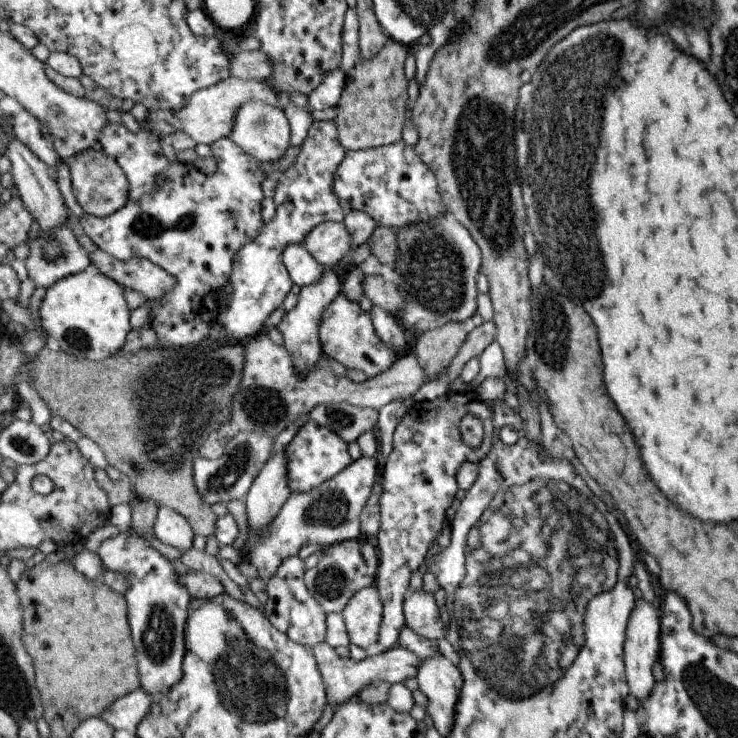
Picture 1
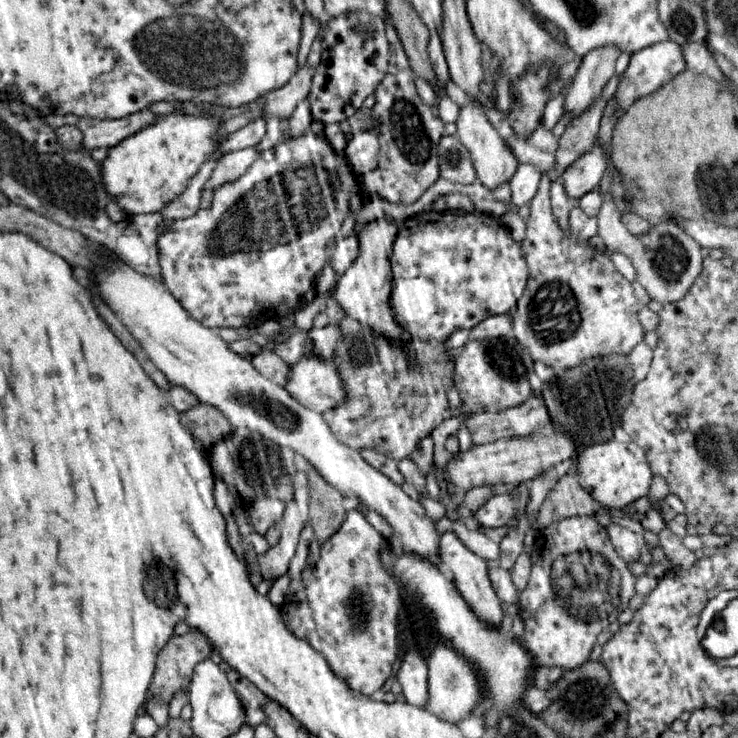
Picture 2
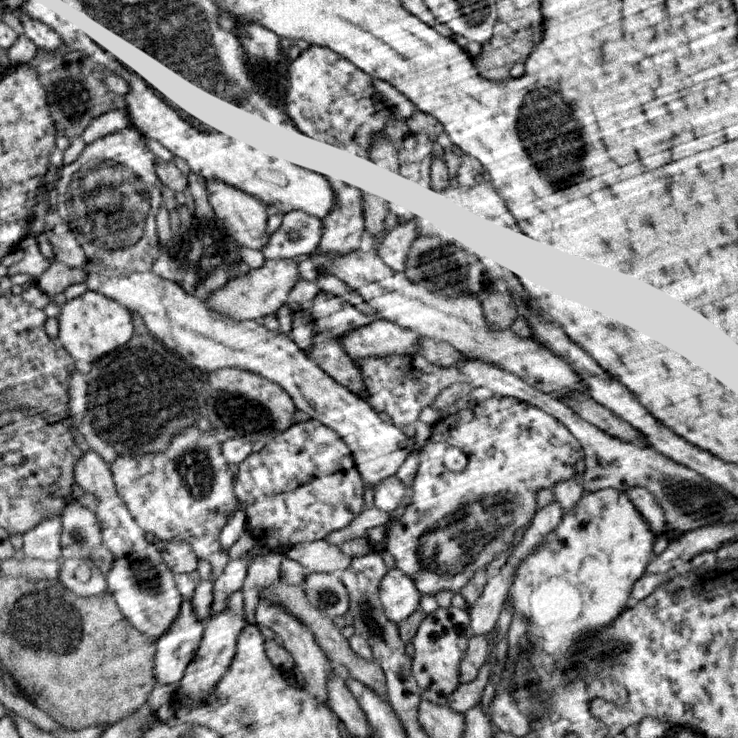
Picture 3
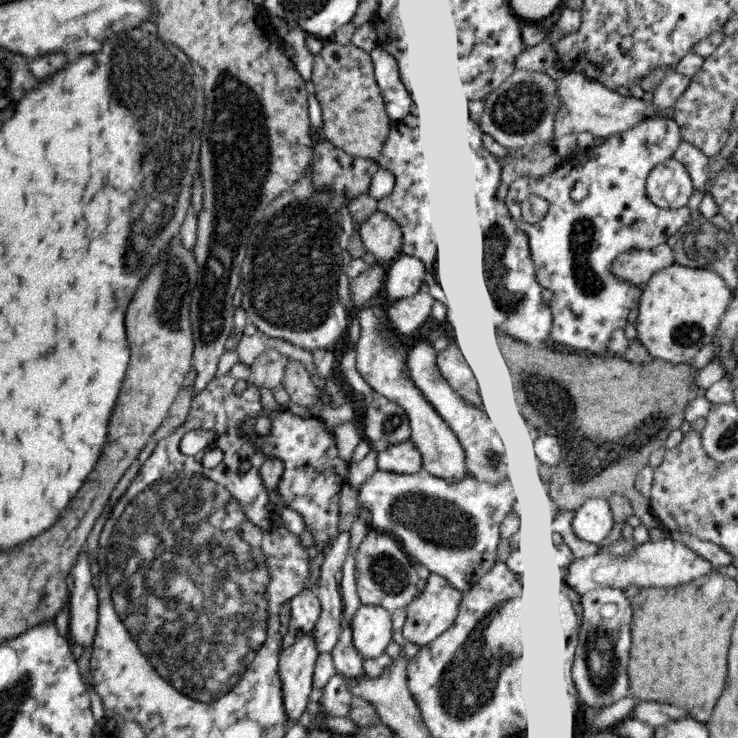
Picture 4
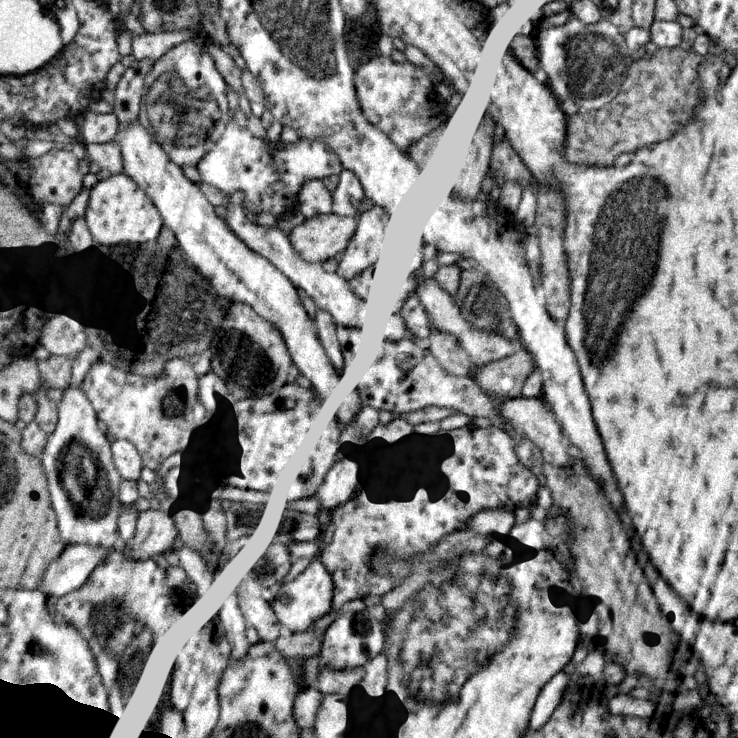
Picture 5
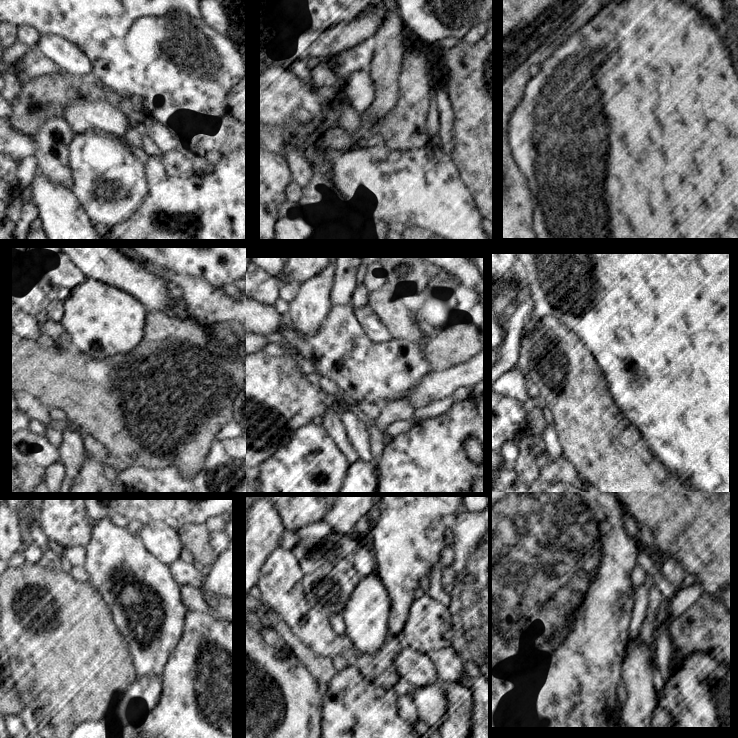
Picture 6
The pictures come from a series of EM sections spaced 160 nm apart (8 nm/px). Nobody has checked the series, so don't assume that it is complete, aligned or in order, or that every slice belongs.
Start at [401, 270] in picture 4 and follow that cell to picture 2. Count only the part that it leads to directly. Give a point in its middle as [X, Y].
[468, 576]

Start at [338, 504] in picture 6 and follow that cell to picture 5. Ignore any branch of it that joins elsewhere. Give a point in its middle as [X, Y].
[341, 485]

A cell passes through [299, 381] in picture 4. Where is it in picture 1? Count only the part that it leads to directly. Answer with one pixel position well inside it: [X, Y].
[437, 349]

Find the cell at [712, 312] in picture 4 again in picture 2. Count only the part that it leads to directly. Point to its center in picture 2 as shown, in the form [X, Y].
[614, 473]

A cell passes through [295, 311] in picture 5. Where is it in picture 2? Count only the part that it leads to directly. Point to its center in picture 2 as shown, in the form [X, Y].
[362, 290]

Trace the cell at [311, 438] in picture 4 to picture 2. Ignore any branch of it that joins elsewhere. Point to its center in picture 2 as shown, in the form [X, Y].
[262, 242]

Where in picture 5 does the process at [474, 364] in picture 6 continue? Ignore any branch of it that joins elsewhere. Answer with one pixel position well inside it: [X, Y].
[533, 423]

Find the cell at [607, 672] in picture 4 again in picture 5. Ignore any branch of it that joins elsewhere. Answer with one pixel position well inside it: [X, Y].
[85, 485]

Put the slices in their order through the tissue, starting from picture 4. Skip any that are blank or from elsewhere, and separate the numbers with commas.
4, 1, 6, 5, 3, 2

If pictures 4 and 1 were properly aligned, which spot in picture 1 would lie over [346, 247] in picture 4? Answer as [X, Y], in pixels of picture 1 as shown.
[373, 244]

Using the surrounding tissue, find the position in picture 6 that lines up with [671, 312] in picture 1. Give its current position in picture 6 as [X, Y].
[662, 319]

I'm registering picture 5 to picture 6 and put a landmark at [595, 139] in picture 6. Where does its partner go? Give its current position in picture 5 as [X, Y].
[658, 245]

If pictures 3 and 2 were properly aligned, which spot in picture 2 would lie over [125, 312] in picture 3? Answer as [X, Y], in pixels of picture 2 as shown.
[590, 479]

